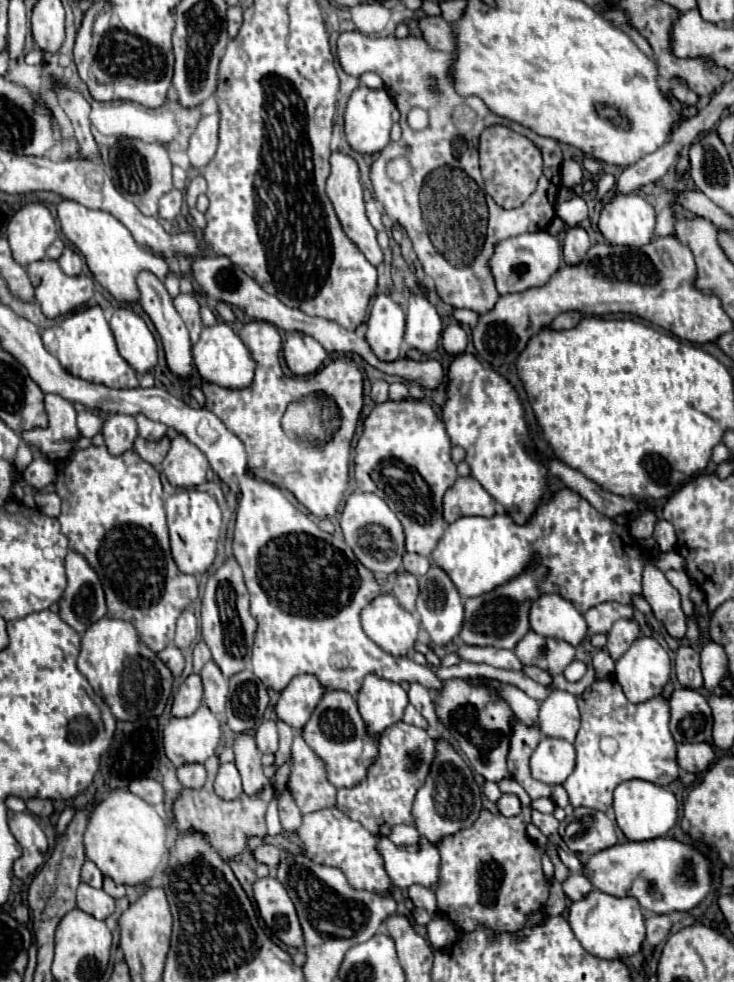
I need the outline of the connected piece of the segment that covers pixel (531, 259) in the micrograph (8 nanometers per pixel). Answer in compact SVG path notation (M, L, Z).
M545 230L527 232L527 234L515 236L515 238L501 240L495 244L495 252L489 258L489 270L493 274L493 280L497 284L497 292L501 296L525 292L529 288L547 284L547 280L559 268L559 264L561 264L559 242L555 236L547 234Z

